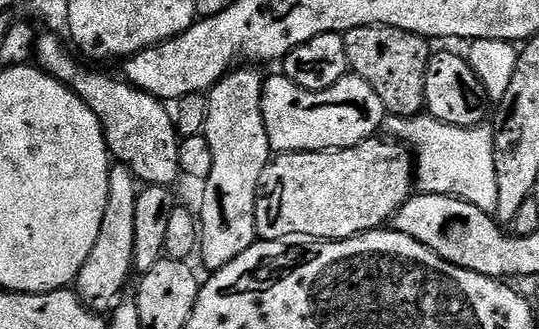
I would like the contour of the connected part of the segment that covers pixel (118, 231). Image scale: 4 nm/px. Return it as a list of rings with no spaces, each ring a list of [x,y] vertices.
[[[121,163],[111,164],[108,175],[108,207],[104,207],[104,219],[100,219],[100,235],[96,235],[92,255],[84,259],[84,267],[80,267],[76,282],[80,300],[92,303],[95,310],[113,310],[123,296],[122,288],[130,281],[136,251],[136,199],[139,192],[140,182],[132,170]]]

